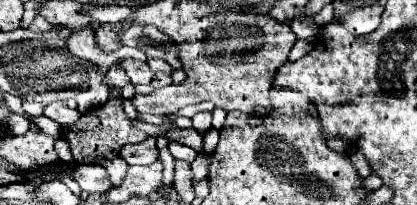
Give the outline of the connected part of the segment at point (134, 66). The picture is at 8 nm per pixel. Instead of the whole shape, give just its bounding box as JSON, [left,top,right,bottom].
[120,58,172,86]

